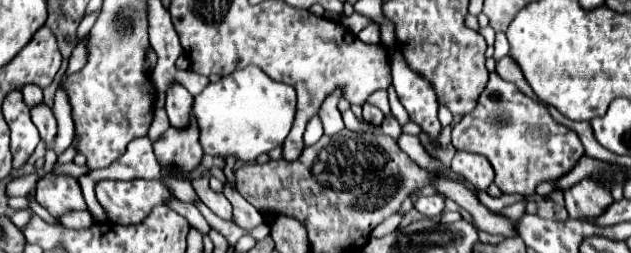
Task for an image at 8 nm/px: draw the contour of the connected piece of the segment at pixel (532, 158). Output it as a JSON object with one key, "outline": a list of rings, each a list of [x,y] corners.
{"outline":[[[491,73],[487,87],[477,101],[477,107],[453,127],[453,147],[459,151],[479,153],[479,155],[487,157],[495,169],[495,185],[503,193],[517,193],[517,195],[525,195],[525,197],[533,195],[533,191],[539,183],[555,181],[561,175],[565,175],[567,171],[571,171],[585,153],[575,131],[557,123],[539,101],[527,97],[525,93],[521,93],[517,89],[515,83],[501,79],[497,73]]]}

